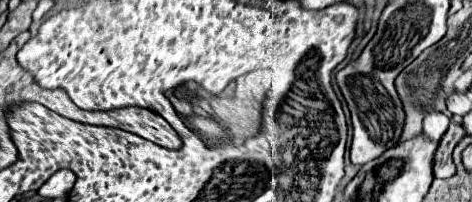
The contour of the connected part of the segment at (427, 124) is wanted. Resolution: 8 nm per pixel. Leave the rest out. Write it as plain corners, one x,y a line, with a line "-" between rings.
432,113
432,115
426,115
422,135
430,137
432,141
440,141
442,135
446,133
448,125
450,125
450,119
448,119
444,113

